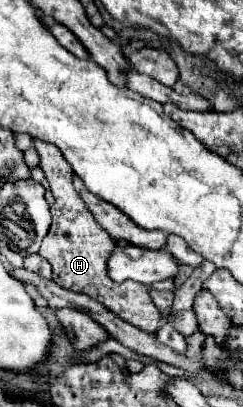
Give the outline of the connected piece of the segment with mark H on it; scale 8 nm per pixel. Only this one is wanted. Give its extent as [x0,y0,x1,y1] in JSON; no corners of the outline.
[33,139,161,335]

